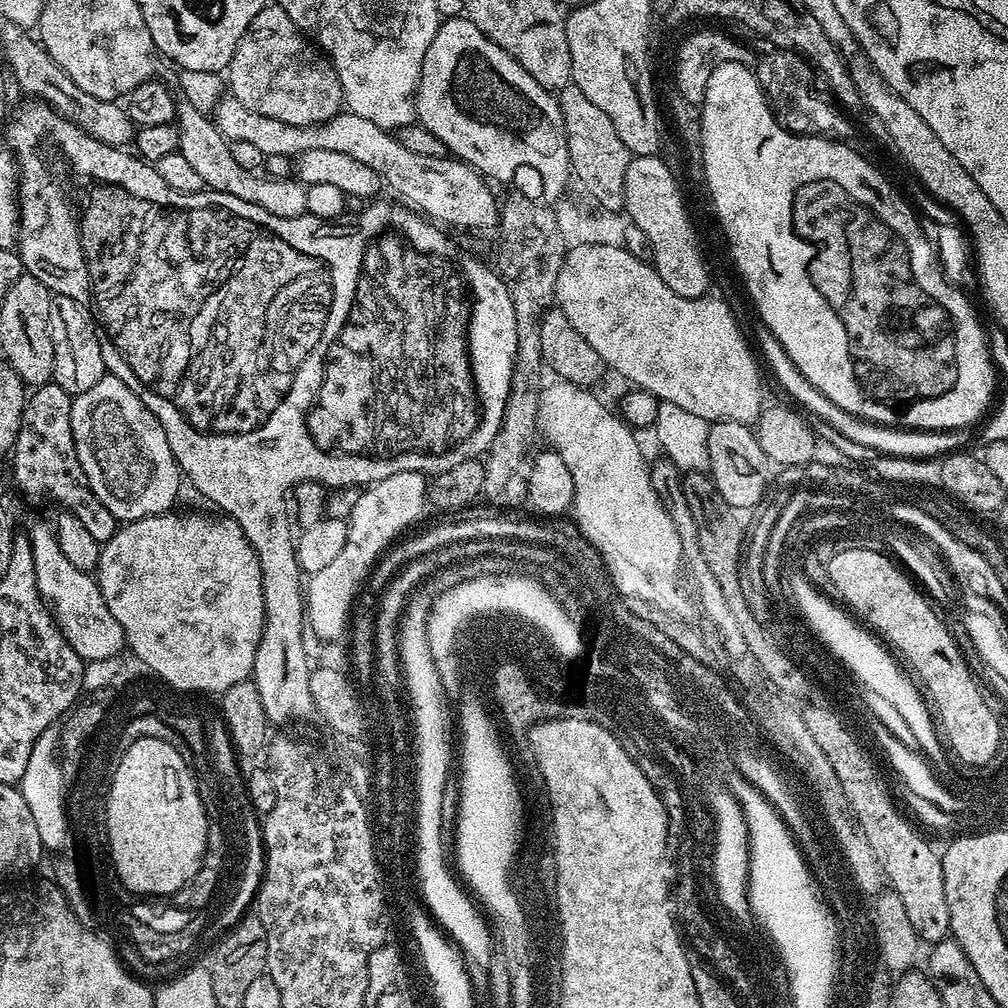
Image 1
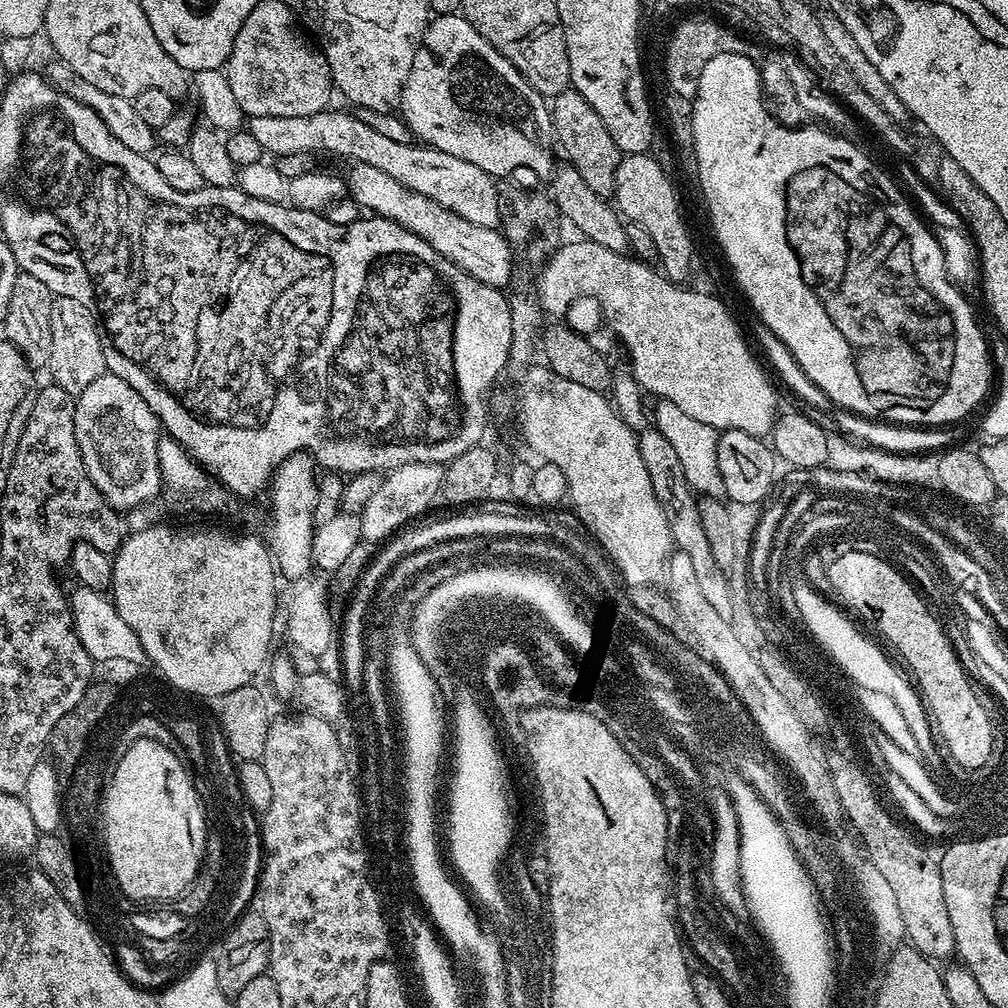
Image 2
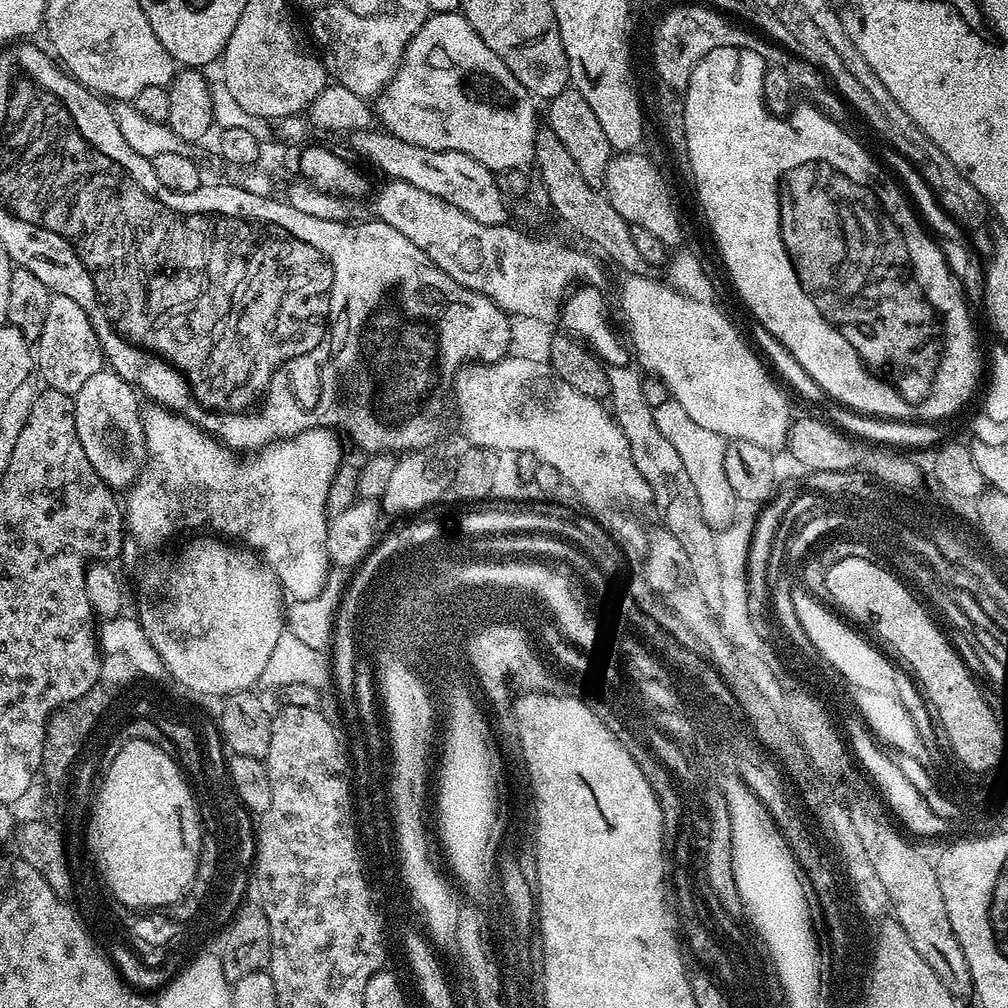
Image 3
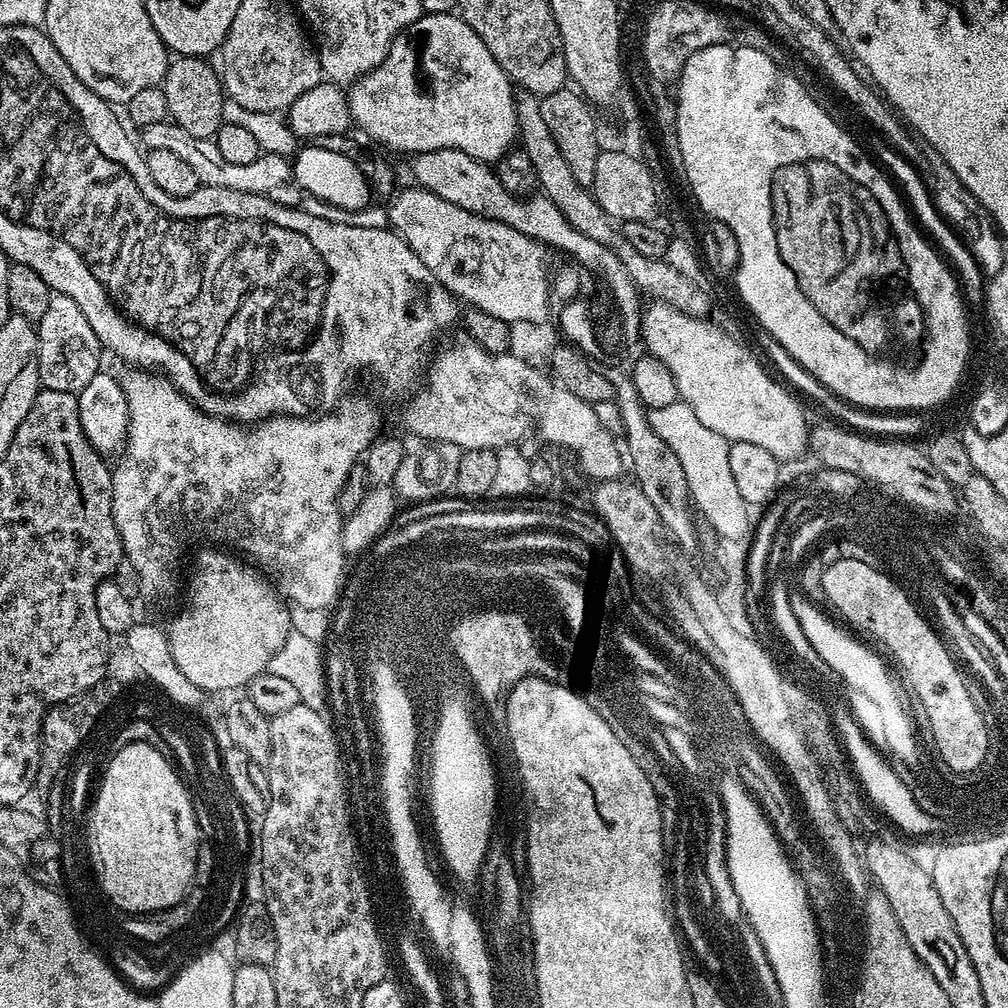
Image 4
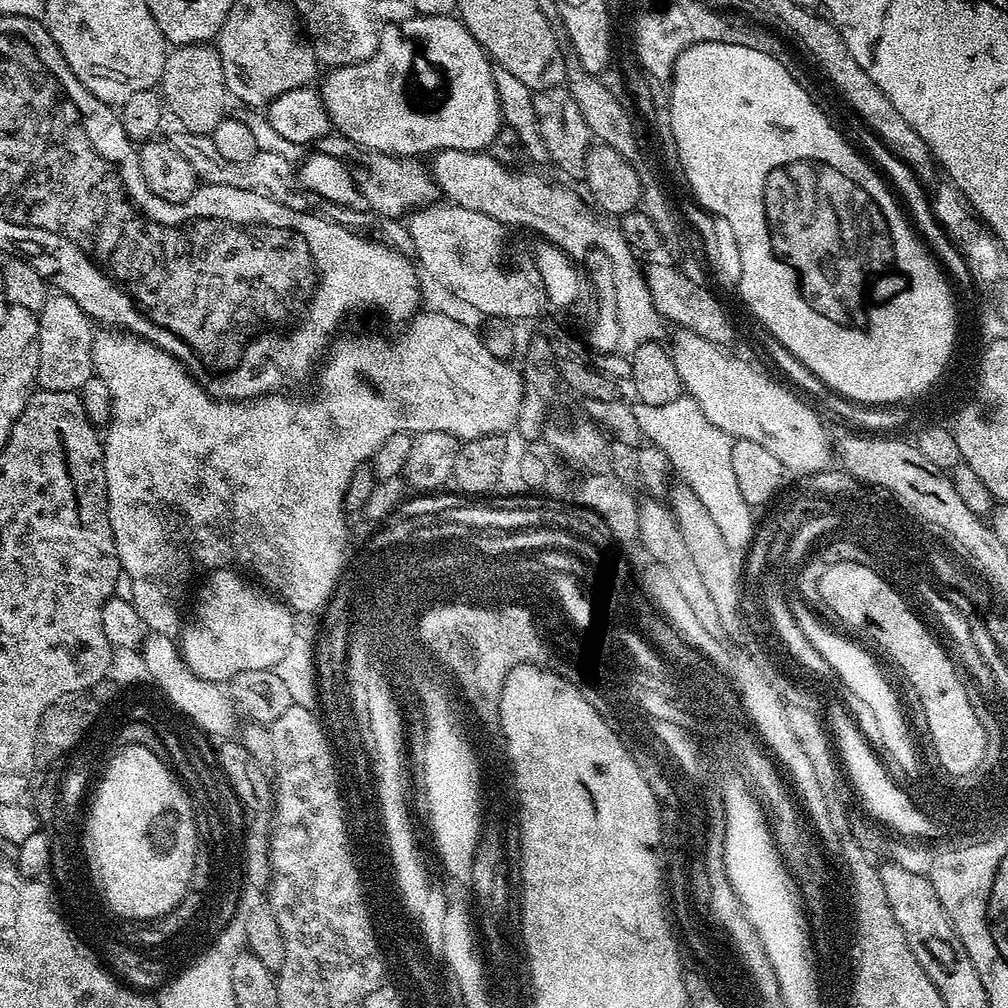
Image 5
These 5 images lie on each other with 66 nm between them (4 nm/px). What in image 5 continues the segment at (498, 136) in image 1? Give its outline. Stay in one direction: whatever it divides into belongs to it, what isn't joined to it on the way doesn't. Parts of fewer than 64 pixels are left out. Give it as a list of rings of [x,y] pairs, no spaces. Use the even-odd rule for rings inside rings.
[[[419,14],[413,15],[411,20],[402,20],[398,24],[387,24],[384,28],[384,31],[380,33],[380,41],[378,42],[378,50],[375,52],[373,56],[370,58],[366,58],[362,61],[361,64],[347,64],[346,66],[342,66],[341,68],[333,68],[331,71],[327,73],[328,77],[324,80],[324,85],[319,85],[318,91],[321,98],[324,100],[324,105],[326,106],[326,110],[328,111],[328,117],[331,120],[331,127],[335,129],[339,135],[342,135],[347,138],[347,140],[352,141],[353,144],[365,149],[371,150],[373,152],[385,152],[386,154],[390,154],[391,156],[410,156],[413,158],[420,158],[424,155],[423,152],[428,152],[427,154],[435,154],[440,151],[442,148],[449,148],[450,150],[466,150],[467,152],[482,152],[488,149],[491,149],[492,143],[495,140],[495,135],[498,134],[499,128],[502,125],[501,112],[500,112],[500,104],[498,98],[498,90],[495,89],[494,84],[494,74],[492,73],[492,69],[494,64],[490,59],[488,53],[485,52],[482,45],[480,45],[474,37],[471,36],[470,30],[467,29],[466,25],[461,23],[459,19],[455,15],[450,16],[422,16]]]

